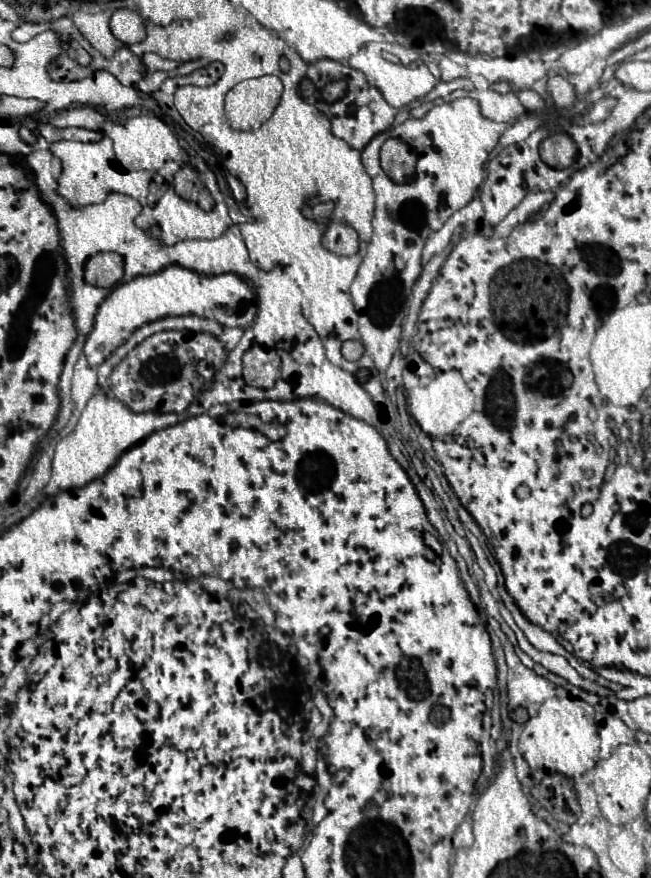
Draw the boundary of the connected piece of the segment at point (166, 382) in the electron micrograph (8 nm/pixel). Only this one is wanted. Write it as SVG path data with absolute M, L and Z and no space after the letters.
M157 332L135 346L111 372L111 394L133 412L175 412L181 414L195 398L195 372L211 380L225 360L223 342L203 332Z

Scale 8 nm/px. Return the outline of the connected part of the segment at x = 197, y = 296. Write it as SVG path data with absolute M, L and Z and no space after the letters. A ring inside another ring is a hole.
M169 266L159 274L137 276L131 282L113 288L113 292L103 300L103 304L95 314L95 326L85 340L83 354L91 366L99 366L117 346L121 346L129 338L129 334L133 334L145 322L153 322L157 318L167 318L167 316L183 316L183 314L211 318L217 320L221 326L245 328L255 320L257 300L253 288L235 274L203 276L187 268ZM221 306L229 306L231 312L223 314Z

